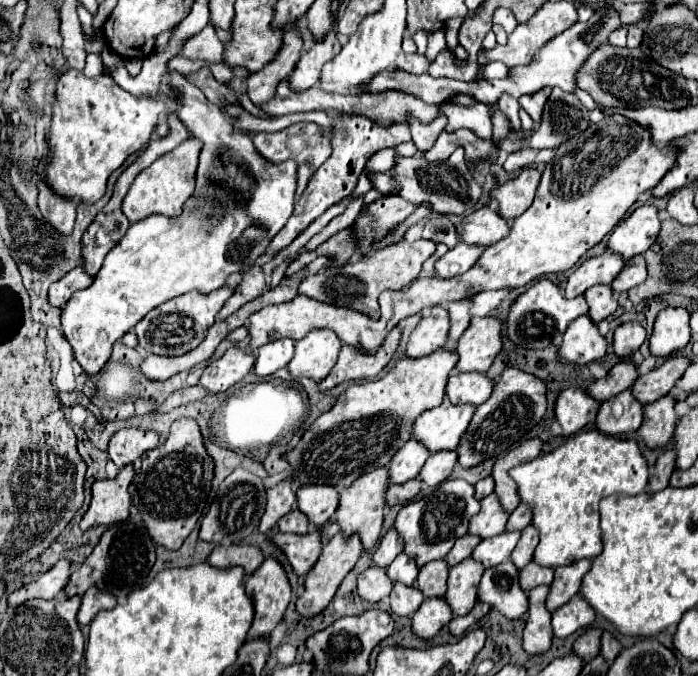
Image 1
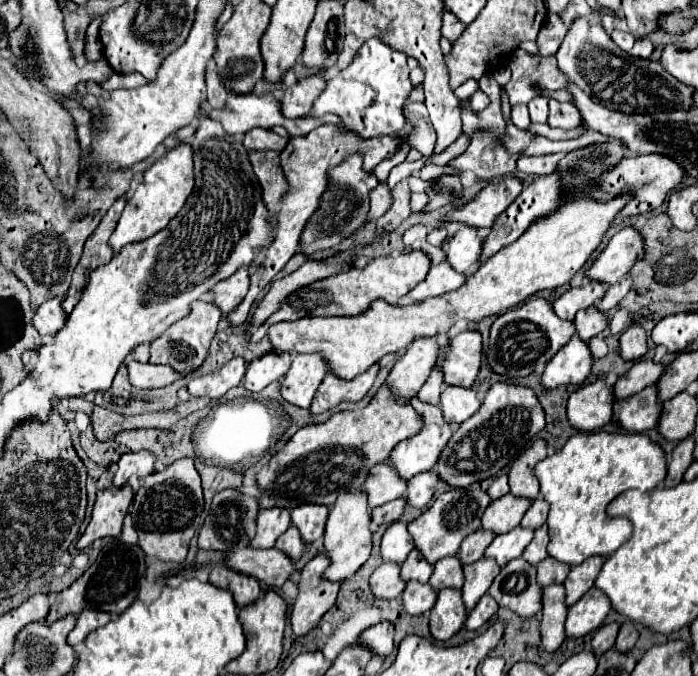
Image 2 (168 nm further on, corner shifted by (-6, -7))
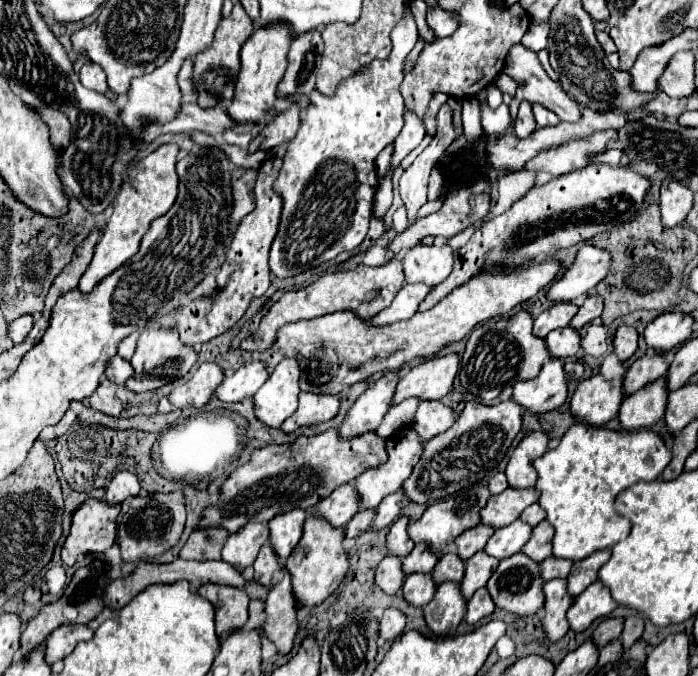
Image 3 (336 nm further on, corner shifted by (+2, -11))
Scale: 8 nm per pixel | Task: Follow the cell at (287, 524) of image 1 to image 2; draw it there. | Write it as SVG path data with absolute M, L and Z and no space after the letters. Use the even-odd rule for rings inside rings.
M290 526L278 540L276 540L276 544L274 544L278 550L282 550L282 552L286 552L288 556L292 556L294 560L298 560L300 556L302 556L302 552L304 552L304 540L302 540L302 536L300 536L300 532L296 530L296 526Z

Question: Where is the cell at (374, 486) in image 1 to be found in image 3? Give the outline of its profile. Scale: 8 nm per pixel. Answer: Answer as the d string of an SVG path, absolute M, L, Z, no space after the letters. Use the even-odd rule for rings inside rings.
M308 518L304 520L302 538L300 538L298 546L294 548L292 556L288 556L288 560L284 562L286 572L292 576L292 594L294 594L298 608L318 606L344 580L350 564L348 564L348 556L346 556L344 548L342 548L342 540L344 540L344 532L328 528L328 524L324 524L324 520L308 520Z

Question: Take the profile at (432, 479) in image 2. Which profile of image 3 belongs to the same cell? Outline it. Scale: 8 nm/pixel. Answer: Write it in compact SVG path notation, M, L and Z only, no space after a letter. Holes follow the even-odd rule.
M394 492L388 494L376 508L376 518L370 524L370 530L382 530L386 526L390 526L398 516L400 516L400 502L404 502L404 494L402 492Z

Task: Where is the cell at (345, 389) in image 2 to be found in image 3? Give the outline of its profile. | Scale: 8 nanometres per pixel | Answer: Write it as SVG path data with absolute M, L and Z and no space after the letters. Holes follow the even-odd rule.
M300 392L296 412L290 418L286 418L280 428L282 432L290 434L302 426L318 426L334 418L338 414L338 408L340 408L338 396L316 396L312 392L310 394Z

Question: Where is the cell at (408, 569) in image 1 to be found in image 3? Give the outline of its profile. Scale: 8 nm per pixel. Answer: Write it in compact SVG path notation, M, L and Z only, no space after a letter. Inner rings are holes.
M416 544L414 550L402 560L402 570L406 574L414 574L414 572L432 572L436 562L438 562L438 554L432 552L428 548L428 544Z

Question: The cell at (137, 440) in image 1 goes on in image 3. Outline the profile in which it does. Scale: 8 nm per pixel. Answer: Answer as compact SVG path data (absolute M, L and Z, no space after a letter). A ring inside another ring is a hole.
M118 472L106 488L106 502L108 504L122 504L130 496L140 494L140 482L130 472Z

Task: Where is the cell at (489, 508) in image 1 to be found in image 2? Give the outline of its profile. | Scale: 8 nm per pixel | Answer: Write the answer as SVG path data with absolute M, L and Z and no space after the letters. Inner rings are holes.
M506 494L498 500L492 500L482 516L482 530L494 532L496 536L502 532L506 534L506 532L514 530L520 524L520 520L526 514L530 504L532 504L530 500L516 498L512 494Z

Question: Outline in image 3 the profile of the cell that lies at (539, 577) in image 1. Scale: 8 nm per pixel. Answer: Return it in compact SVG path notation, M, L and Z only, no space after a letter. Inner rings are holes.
M548 556L542 564L542 578L544 580L552 580L552 578L566 578L570 568L572 568L572 560L564 560L564 558L556 558L556 556Z

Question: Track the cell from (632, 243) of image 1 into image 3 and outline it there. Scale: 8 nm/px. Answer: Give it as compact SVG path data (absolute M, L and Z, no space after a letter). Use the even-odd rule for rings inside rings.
M584 244L572 262L572 266L562 274L560 280L552 282L546 290L546 298L550 302L568 302L572 298L586 296L606 274L608 274L610 258L602 248Z

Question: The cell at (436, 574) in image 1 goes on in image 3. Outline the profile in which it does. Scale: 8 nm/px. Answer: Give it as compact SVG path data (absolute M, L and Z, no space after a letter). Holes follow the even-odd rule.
M446 552L446 554L438 560L432 576L434 576L434 582L436 582L436 584L442 584L442 582L446 582L446 580L450 580L450 582L460 582L462 576L464 576L464 560L462 560L456 552Z

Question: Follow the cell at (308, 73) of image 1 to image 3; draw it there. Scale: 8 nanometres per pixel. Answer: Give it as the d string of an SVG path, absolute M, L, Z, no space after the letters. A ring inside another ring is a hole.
M292 104L290 110L278 114L274 118L274 122L270 122L262 128L262 132L250 142L248 152L252 154L256 150L272 150L280 144L290 142L296 136L298 126L300 126L300 110L296 104Z

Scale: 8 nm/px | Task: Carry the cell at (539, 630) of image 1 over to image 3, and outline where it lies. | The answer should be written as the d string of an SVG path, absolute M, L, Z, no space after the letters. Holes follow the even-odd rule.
M554 578L544 584L544 594L546 594L546 606L544 606L544 630L550 640L560 640L568 632L568 620L566 612L574 604L574 598L568 596L566 590L566 580L564 578Z

